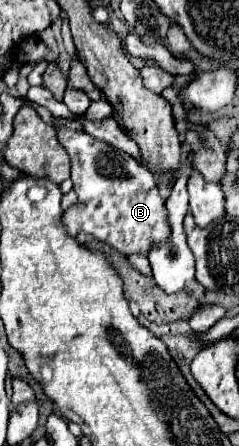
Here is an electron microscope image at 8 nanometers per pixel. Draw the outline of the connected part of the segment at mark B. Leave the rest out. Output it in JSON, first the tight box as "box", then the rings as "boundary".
{"box":[58,129,172,257],"boundary":[[[58,129],[58,139],[68,151],[72,183],[78,195],[78,203],[74,203],[62,215],[62,223],[68,235],[78,237],[82,231],[98,241],[108,243],[124,257],[148,257],[156,243],[168,241],[172,237],[166,201],[158,191],[156,177],[148,169],[144,169],[130,155],[94,139],[84,131]]]}

